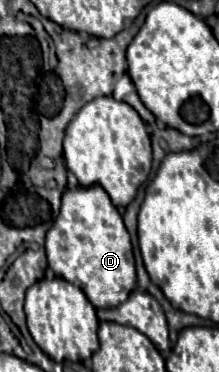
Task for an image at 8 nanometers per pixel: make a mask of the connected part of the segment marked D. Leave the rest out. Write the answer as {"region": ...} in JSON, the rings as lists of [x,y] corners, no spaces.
{"region":[[[98,184],[64,192],[60,214],[46,234],[46,256],[54,274],[80,286],[96,308],[124,302],[136,286],[130,234],[108,192]]]}

